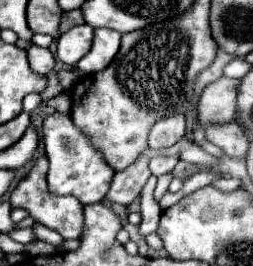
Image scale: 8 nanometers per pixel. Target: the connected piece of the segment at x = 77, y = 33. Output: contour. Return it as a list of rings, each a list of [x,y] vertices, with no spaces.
[[[86,24],[70,28],[66,34],[58,38],[58,58],[68,66],[76,66],[78,60],[84,54],[88,54],[92,46],[92,34],[94,34],[94,28]]]

